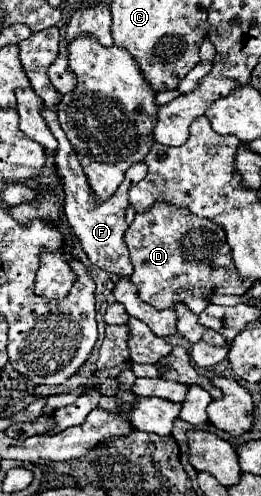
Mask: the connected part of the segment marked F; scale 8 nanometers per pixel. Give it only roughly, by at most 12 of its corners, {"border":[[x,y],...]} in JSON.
{"border":[[56,108],[42,116],[58,140],[64,214],[88,260],[118,278],[134,272],[124,232],[132,164],[116,194],[96,204]]}

